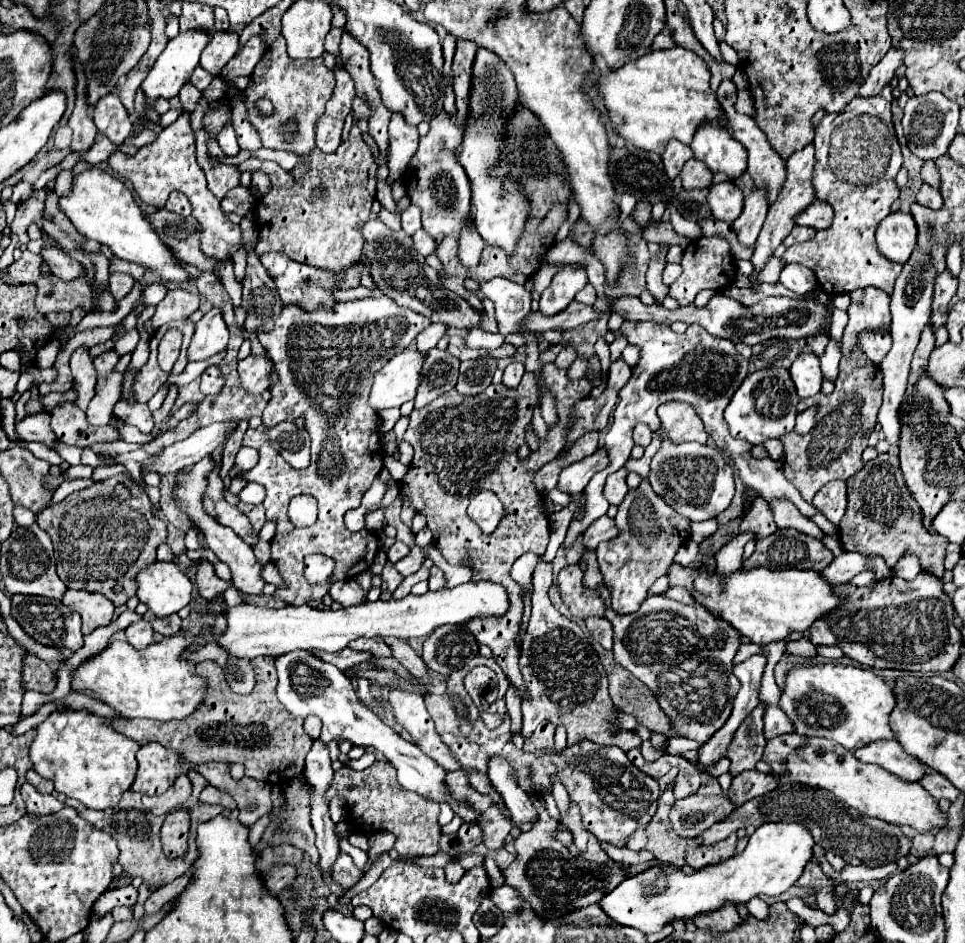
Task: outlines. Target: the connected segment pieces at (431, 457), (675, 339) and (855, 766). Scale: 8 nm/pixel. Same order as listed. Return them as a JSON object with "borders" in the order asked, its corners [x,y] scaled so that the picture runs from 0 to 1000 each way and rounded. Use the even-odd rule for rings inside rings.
{"borders":[[[[613,376],[609,381],[611,398],[599,404],[591,404],[587,391],[576,391],[574,385],[566,385],[560,396],[545,396],[535,413],[524,413],[518,406],[504,410],[491,421],[475,419],[475,415],[468,413],[444,427],[439,434],[429,434],[423,457],[419,459],[419,468],[429,474],[429,489],[415,514],[427,529],[427,538],[441,546],[454,584],[466,599],[481,599],[481,595],[487,595],[491,608],[489,618],[510,616],[526,627],[528,646],[522,652],[514,656],[487,656],[483,665],[491,671],[495,682],[510,688],[520,712],[537,729],[539,737],[543,735],[543,722],[537,709],[539,690],[533,684],[533,676],[541,656],[541,622],[528,612],[528,601],[541,586],[551,584],[564,589],[570,572],[568,548],[560,544],[560,523],[551,512],[551,504],[582,478],[584,459],[593,446],[591,434],[599,423],[611,419],[613,400],[620,400],[622,391],[620,376]],[[562,406],[576,423],[576,436],[580,440],[576,446],[578,453],[568,453],[566,468],[560,470],[558,478],[539,487],[537,476],[545,470],[545,453],[551,449],[553,432],[560,429]],[[502,519],[512,521],[522,533],[522,542],[526,542],[518,552],[518,559],[508,567],[499,565],[483,546],[487,529]]],[[[647,340],[642,351],[638,351],[638,357],[642,353],[649,355],[651,364],[661,366],[665,370],[665,376],[663,376],[661,387],[655,391],[655,400],[653,400],[651,408],[642,415],[642,425],[636,434],[636,451],[632,453],[632,457],[626,463],[628,474],[634,476],[632,491],[626,499],[618,502],[616,508],[609,512],[609,516],[607,516],[607,546],[601,551],[592,554],[584,574],[588,581],[593,580],[595,573],[609,560],[611,555],[616,555],[620,548],[628,546],[632,533],[626,529],[624,516],[626,516],[628,506],[632,502],[640,499],[653,487],[657,449],[667,446],[667,449],[674,451],[676,457],[682,457],[684,455],[684,442],[682,442],[680,434],[690,425],[709,425],[709,427],[715,427],[721,434],[721,438],[730,446],[734,461],[761,489],[761,493],[765,495],[767,510],[775,519],[785,521],[794,531],[817,529],[829,540],[831,546],[841,548],[841,546],[848,544],[848,540],[841,533],[835,533],[831,529],[829,521],[825,521],[825,516],[821,516],[821,512],[817,512],[817,508],[810,502],[810,493],[806,489],[781,487],[777,483],[779,472],[775,468],[761,466],[754,459],[754,451],[752,451],[750,440],[748,440],[750,432],[756,427],[763,410],[767,410],[767,406],[775,398],[775,383],[767,374],[763,374],[761,364],[756,364],[754,359],[746,359],[746,357],[736,355],[730,347],[725,347],[721,343],[714,345],[712,350],[705,355],[705,353],[698,353],[692,345],[686,345],[686,343],[653,343],[653,340]]],[[[812,777],[796,786],[792,796],[792,807],[800,813],[806,824],[815,824],[821,830],[833,830],[837,835],[850,835],[866,843],[879,856],[891,860],[895,866],[910,866],[926,875],[943,875],[949,881],[964,881],[966,877],[978,877],[980,864],[974,862],[972,852],[962,843],[953,830],[943,830],[931,826],[928,822],[916,818],[914,813],[893,809],[883,796],[862,788],[854,782],[835,782],[823,777]]]]}

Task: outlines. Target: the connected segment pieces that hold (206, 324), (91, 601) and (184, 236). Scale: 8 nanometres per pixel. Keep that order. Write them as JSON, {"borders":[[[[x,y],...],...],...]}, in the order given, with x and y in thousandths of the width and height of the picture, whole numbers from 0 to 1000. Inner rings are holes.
{"borders":[[[[218,328],[201,347],[201,355],[195,368],[197,383],[211,383],[220,376],[232,374],[236,366],[236,347],[228,328]]],[[[68,625],[64,639],[85,652],[85,671],[91,673],[104,663],[112,663],[118,654],[118,639],[104,629]]],[[[164,222],[164,224],[162,224],[160,228],[155,228],[153,232],[155,232],[155,236],[160,239],[160,243],[164,245],[166,253],[168,253],[170,258],[174,258],[174,262],[176,262],[176,264],[180,264],[180,266],[182,266],[184,275],[189,275],[189,277],[193,277],[193,279],[201,281],[201,283],[203,283],[203,285],[207,285],[207,287],[213,287],[213,290],[218,290],[218,287],[226,287],[226,290],[228,290],[230,300],[232,300],[232,304],[234,304],[236,313],[238,313],[238,315],[240,315],[240,319],[242,319],[242,328],[245,328],[245,345],[249,347],[251,357],[255,359],[255,357],[257,357],[257,353],[251,349],[251,343],[253,343],[253,330],[251,330],[251,326],[249,326],[249,317],[251,317],[251,302],[242,296],[242,279],[240,279],[240,277],[220,275],[220,273],[211,270],[211,266],[207,264],[207,236],[203,236],[203,232],[199,232],[199,228],[191,232],[191,230],[182,228],[182,226],[178,226],[178,224]]]]}

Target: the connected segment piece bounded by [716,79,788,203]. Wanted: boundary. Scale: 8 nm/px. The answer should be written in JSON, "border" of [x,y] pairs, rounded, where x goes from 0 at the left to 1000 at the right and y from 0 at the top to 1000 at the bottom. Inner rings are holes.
{"border":[[[750,84],[750,86],[746,88],[742,101],[744,101],[744,107],[746,107],[748,113],[750,113],[754,133],[756,133],[756,137],[759,137],[759,145],[761,145],[763,150],[767,150],[767,152],[775,158],[775,183],[777,183],[781,196],[794,205],[796,215],[802,215],[802,213],[806,211],[806,207],[808,207],[808,198],[812,196],[812,186],[817,183],[817,181],[812,179],[812,169],[804,162],[804,158],[800,158],[800,154],[796,152],[794,143],[788,139],[788,135],[783,133],[783,128],[781,128],[779,124],[767,122],[767,120],[761,118],[763,90],[759,88],[759,84]]]}

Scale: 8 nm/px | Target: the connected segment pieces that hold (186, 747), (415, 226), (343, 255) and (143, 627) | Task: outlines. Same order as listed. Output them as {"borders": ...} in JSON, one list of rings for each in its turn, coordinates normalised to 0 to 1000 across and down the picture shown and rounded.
{"borders":[[[[265,697],[261,701],[261,707],[265,712],[265,729],[261,731],[261,735],[257,737],[245,737],[238,729],[236,722],[232,720],[232,712],[228,709],[226,703],[222,701],[209,701],[203,705],[203,716],[213,720],[213,737],[211,743],[207,745],[207,750],[187,762],[187,765],[158,765],[158,762],[126,762],[126,760],[116,760],[112,762],[116,773],[120,773],[122,777],[128,777],[131,782],[143,786],[143,788],[153,788],[153,786],[164,786],[166,790],[182,796],[184,801],[193,803],[195,809],[209,809],[209,801],[207,799],[220,799],[220,807],[230,807],[230,809],[253,809],[255,813],[255,822],[267,828],[280,828],[278,830],[292,830],[303,826],[303,822],[315,822],[315,805],[317,799],[321,796],[323,784],[315,777],[313,773],[313,762],[307,762],[303,758],[298,758],[294,754],[294,748],[286,741],[286,709],[284,709],[284,701],[282,697]]],[[[425,217],[421,224],[417,224],[417,243],[423,249],[429,249],[437,241],[435,236],[435,222],[431,217]]],[[[368,133],[348,161],[340,163],[327,157],[317,166],[317,171],[321,173],[321,179],[311,190],[305,190],[287,173],[269,171],[265,166],[245,175],[249,181],[259,183],[270,179],[280,188],[280,203],[269,211],[265,220],[269,247],[265,266],[269,270],[280,266],[292,266],[309,279],[350,290],[373,277],[377,260],[373,241],[385,228],[392,173],[385,158],[375,147],[375,139]]],[[[145,656],[143,661],[137,661],[135,665],[131,665],[128,671],[131,671],[133,682],[135,682],[139,688],[149,688],[149,686],[153,686],[155,682],[162,680],[158,663],[155,663],[153,659],[149,659],[149,656]]]]}

